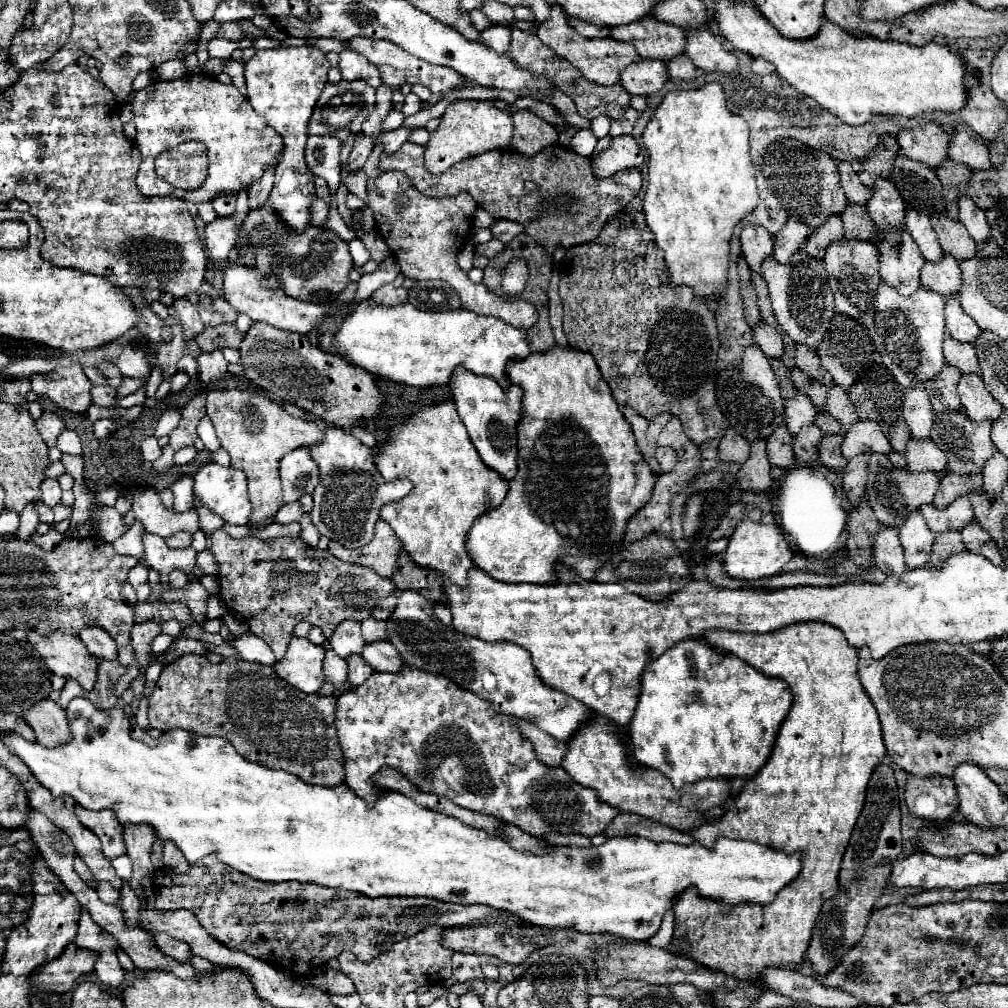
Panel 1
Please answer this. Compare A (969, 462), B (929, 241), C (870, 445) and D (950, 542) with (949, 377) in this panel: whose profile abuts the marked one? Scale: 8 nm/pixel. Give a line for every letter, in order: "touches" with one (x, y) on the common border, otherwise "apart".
A: touches (948, 412)
B: apart
C: apart
D: apart

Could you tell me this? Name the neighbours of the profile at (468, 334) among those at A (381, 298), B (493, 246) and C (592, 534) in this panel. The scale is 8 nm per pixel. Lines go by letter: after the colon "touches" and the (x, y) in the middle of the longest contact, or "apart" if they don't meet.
A: touches (385, 305)
B: apart
C: touches (511, 363)

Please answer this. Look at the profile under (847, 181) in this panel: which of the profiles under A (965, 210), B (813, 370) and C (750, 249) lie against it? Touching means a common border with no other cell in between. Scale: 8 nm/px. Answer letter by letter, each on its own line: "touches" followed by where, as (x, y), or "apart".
A: apart
B: apart
C: apart

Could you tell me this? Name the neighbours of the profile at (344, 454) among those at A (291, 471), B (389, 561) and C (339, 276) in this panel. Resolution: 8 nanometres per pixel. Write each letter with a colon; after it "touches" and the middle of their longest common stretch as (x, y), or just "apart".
A: touches (318, 468)
B: touches (357, 548)
C: apart

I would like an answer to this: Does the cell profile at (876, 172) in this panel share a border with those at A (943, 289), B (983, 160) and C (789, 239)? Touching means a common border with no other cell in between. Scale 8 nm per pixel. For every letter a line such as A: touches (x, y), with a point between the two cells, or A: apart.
A: apart
B: apart
C: apart

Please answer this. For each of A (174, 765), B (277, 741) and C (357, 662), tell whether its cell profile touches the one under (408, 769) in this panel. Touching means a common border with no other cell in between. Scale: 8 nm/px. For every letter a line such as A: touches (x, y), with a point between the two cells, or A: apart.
A: touches (361, 797)
B: touches (338, 740)
C: touches (363, 681)

